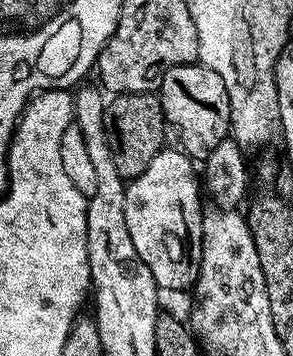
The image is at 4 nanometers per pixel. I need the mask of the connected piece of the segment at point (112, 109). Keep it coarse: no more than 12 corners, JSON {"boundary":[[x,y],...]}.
{"boundary":[[156,92],[105,106],[115,171],[132,179],[166,144]]}

